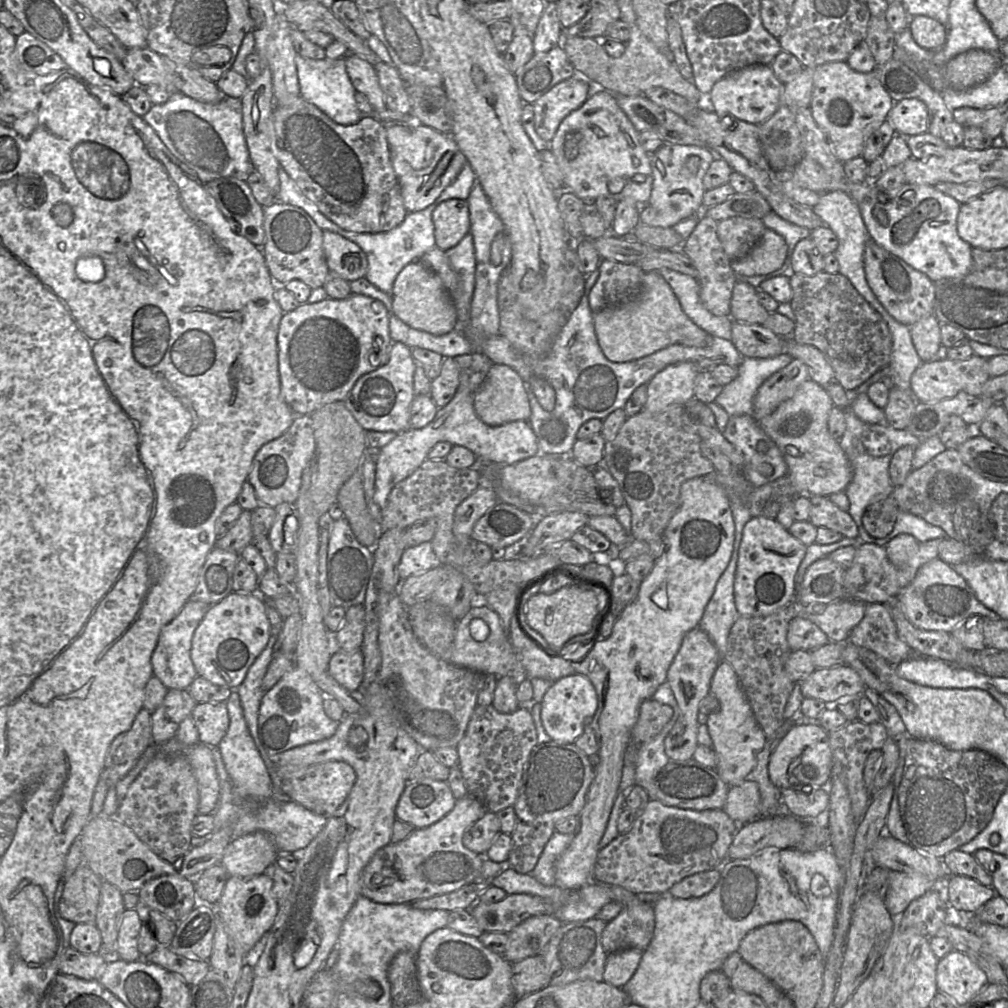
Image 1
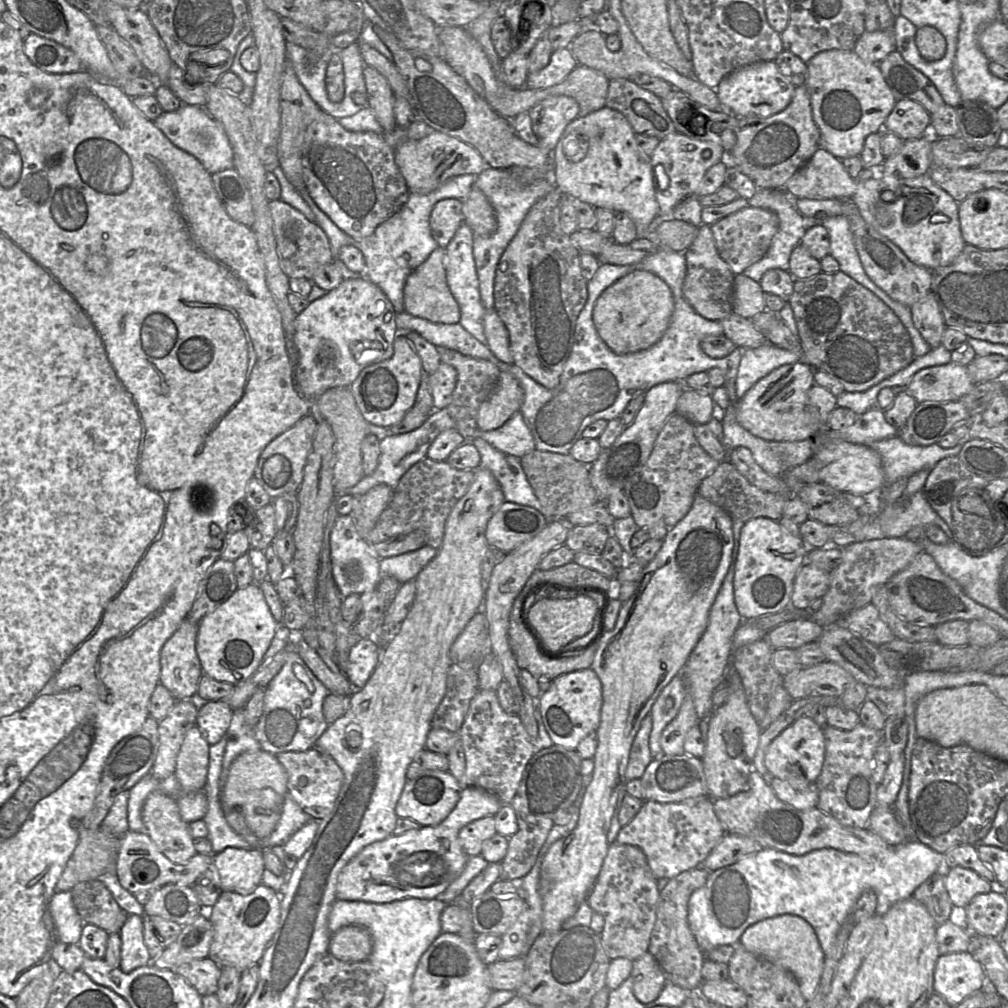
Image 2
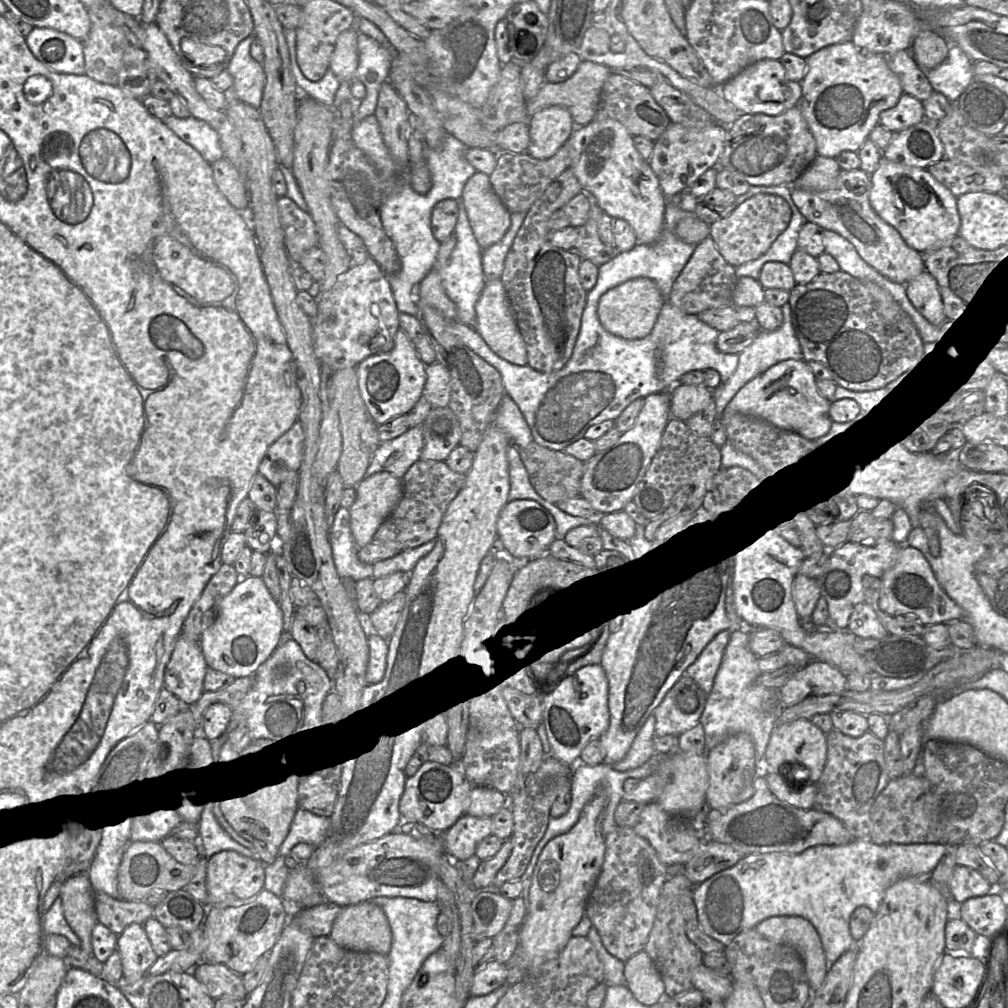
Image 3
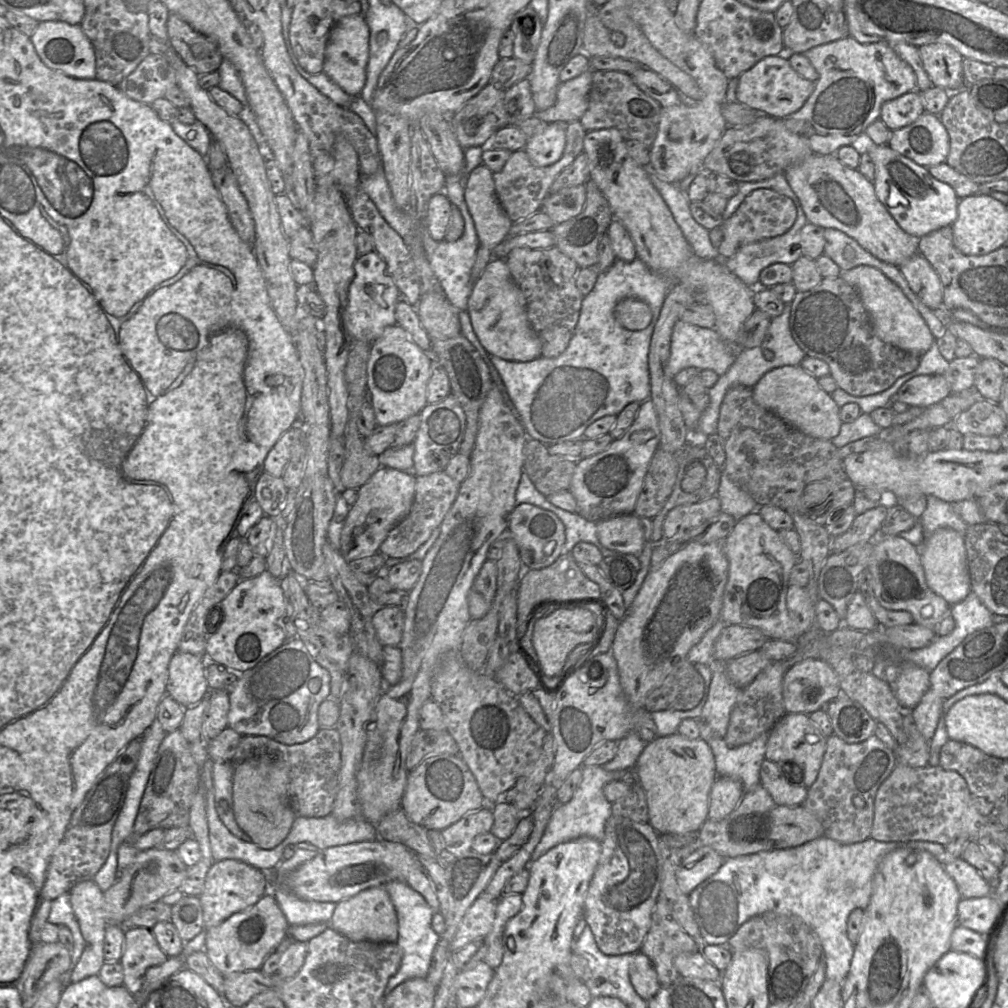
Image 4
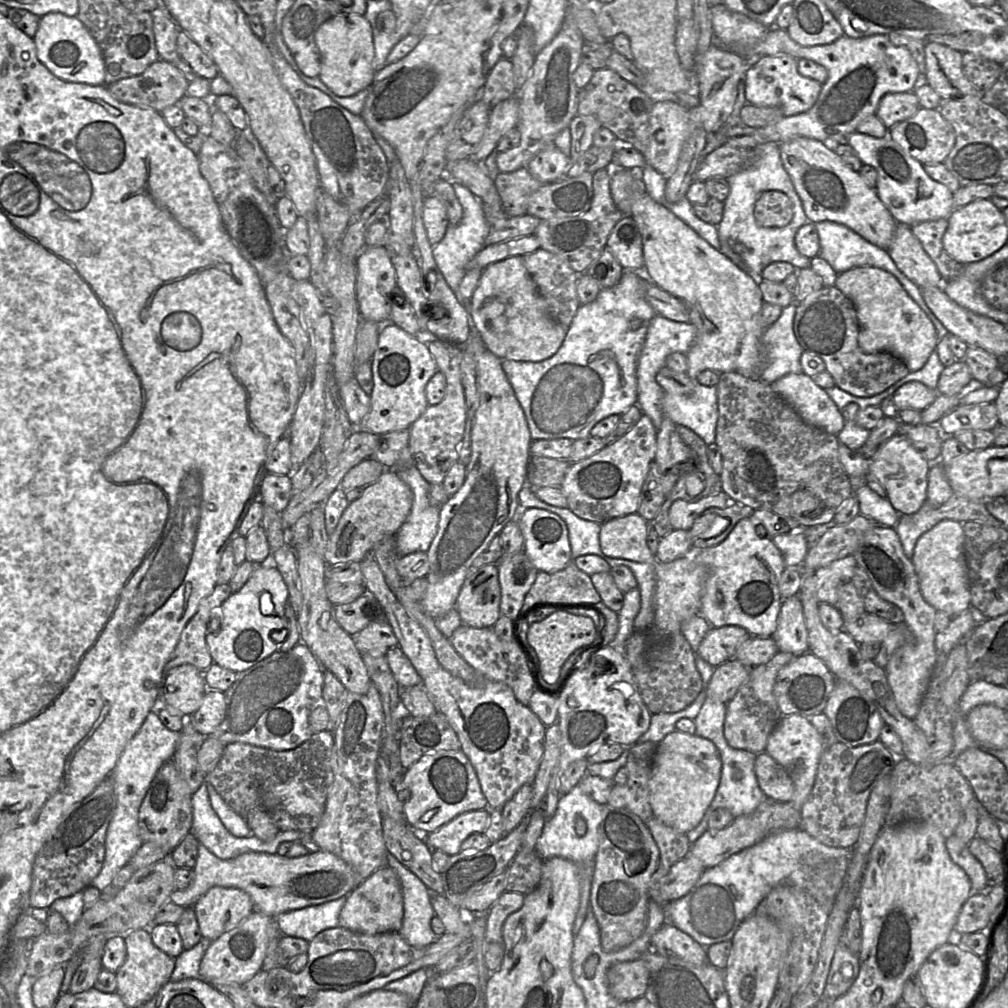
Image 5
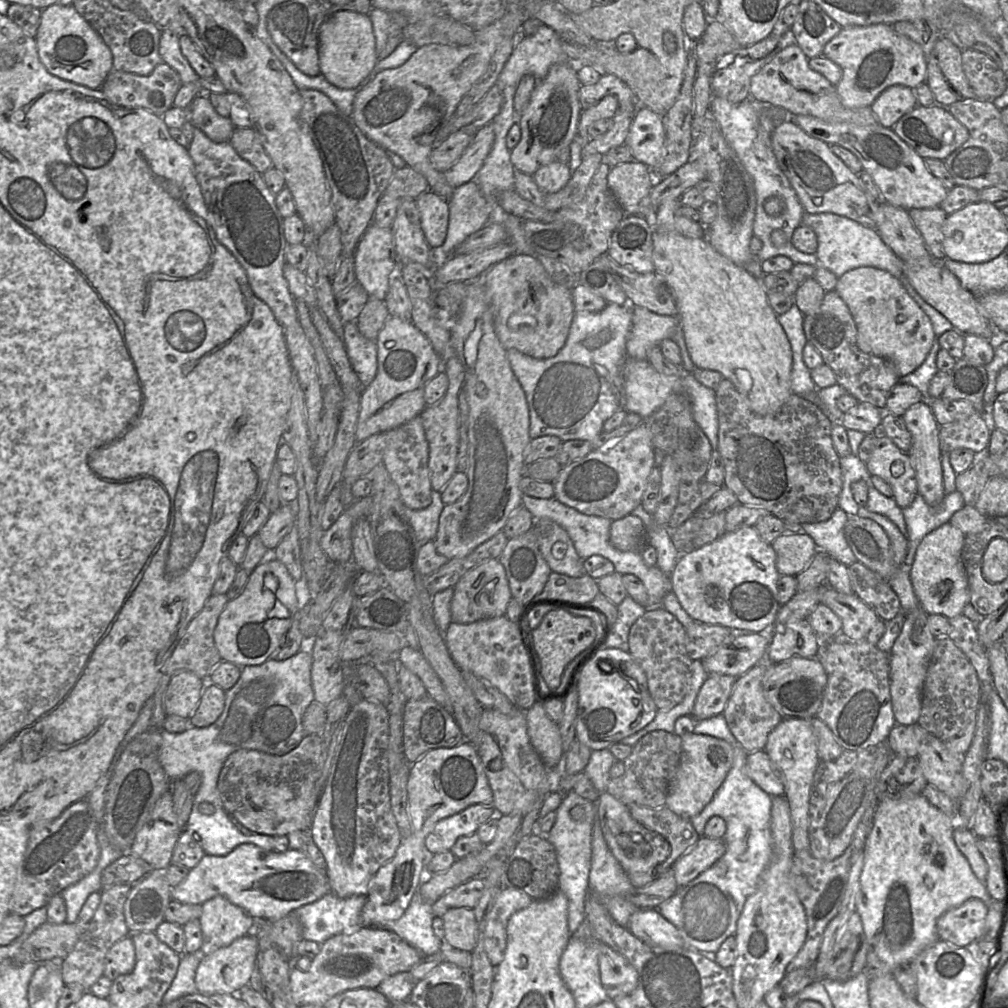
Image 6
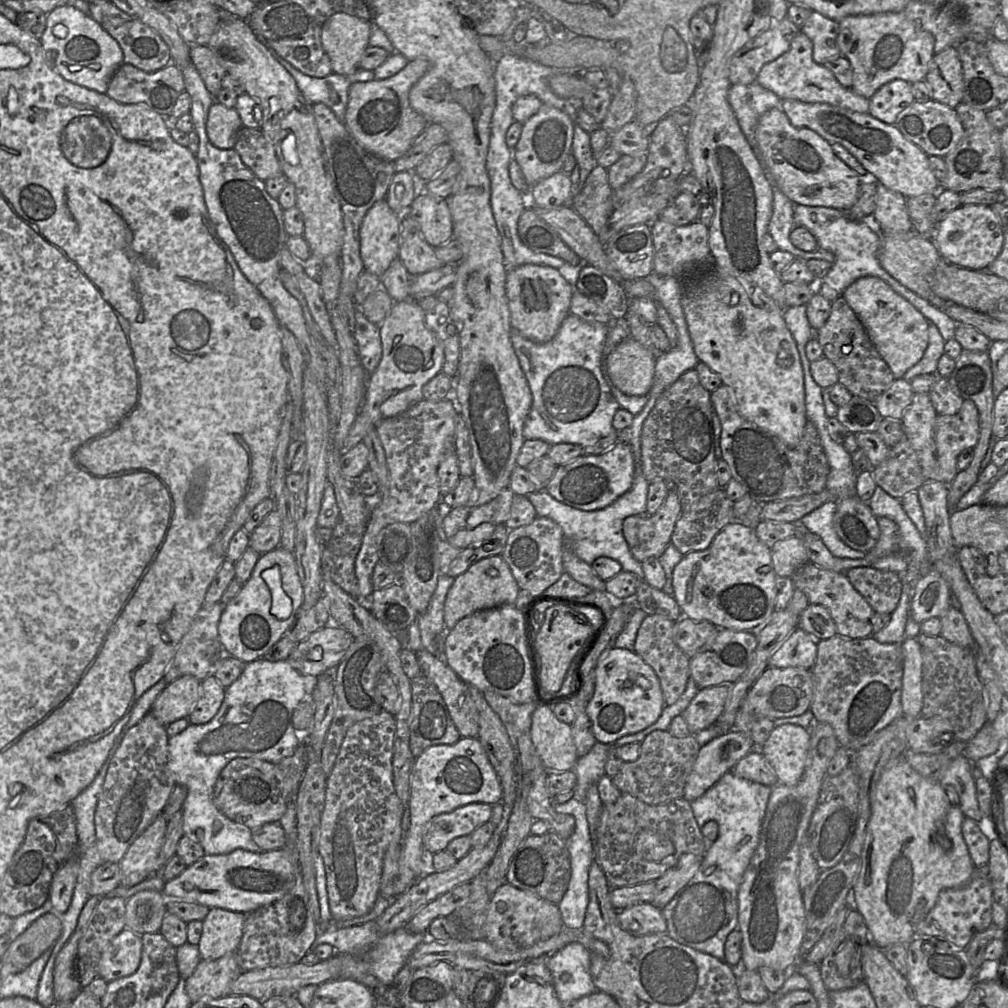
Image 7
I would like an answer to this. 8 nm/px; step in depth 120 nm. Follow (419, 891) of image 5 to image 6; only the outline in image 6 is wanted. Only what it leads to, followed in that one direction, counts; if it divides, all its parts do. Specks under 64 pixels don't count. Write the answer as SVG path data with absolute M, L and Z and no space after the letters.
M416 892L402 917L381 928L394 932L422 956L428 957L440 952L443 947L443 941L437 938L432 930L434 917L432 903L425 902Z

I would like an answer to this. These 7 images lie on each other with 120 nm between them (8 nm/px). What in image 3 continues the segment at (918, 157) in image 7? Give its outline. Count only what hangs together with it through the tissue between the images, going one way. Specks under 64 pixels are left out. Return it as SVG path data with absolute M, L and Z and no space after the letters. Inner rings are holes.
M882 157L871 174L869 201L877 215L894 227L909 247L920 253L938 249L958 235L961 220L957 197L927 169L905 166ZM897 198L904 202L902 208L896 206Z

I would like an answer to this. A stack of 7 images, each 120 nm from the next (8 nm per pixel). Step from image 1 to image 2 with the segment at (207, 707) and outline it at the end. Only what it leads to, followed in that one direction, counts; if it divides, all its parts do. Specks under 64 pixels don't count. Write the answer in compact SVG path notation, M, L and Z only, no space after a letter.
M221 700L199 702L196 725L209 745L216 744L226 734L233 709Z

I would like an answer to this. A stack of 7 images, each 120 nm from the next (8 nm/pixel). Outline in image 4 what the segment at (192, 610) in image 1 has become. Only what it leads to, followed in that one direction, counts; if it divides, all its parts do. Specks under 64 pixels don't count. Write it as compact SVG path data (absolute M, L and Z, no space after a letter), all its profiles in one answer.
M176 651L168 666L166 692L182 707L197 704L209 690L206 680L205 657Z

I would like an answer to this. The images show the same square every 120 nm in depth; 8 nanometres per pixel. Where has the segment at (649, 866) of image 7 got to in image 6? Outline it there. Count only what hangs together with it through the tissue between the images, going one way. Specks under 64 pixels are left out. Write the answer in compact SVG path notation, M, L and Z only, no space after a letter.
M636 804L628 805L631 816L644 827L661 834L670 844L668 858L647 873L627 874L635 888L651 884L672 868L676 861L688 852L701 838L691 819L677 815L666 806L649 808Z

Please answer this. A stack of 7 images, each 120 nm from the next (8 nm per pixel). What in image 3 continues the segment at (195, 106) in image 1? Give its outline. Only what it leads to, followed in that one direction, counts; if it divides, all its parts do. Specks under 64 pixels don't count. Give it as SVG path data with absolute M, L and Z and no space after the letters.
M172 115L163 122L179 138L197 150L209 164L223 158L219 135L205 121L193 116L178 118Z

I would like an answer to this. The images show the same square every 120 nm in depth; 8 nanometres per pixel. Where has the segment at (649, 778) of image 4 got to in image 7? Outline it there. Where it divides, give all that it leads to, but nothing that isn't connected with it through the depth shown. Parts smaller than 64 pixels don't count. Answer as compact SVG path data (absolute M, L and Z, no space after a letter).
M733 729L701 746L686 781L683 798L693 802L702 796L753 749L752 740Z

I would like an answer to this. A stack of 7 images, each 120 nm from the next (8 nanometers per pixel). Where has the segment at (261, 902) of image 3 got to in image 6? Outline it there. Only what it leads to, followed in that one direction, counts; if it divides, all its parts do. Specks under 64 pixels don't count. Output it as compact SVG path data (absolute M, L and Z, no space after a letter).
M252 934L234 940L230 945L202 956L196 970L195 985L202 994L237 994L250 984L256 972L258 940Z

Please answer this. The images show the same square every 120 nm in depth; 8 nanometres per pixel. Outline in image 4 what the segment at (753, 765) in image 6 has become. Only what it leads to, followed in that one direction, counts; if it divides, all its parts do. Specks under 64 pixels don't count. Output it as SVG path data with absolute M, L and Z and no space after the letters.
M766 758L760 767L760 784L778 805L800 806L807 796L808 788L796 785L782 766Z

